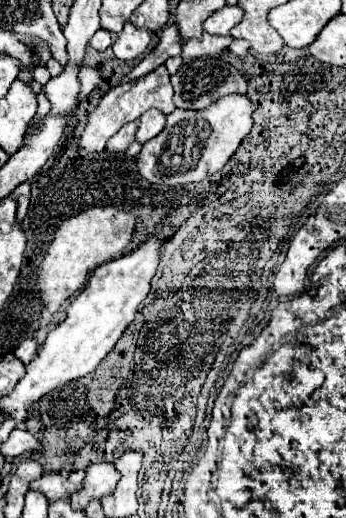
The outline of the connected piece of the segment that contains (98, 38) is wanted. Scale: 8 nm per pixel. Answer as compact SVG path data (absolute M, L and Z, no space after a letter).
M98 30L92 38L90 38L90 44L92 44L92 48L94 50L98 50L98 52L104 52L110 44L112 44L112 34L110 32L106 32L106 30Z

